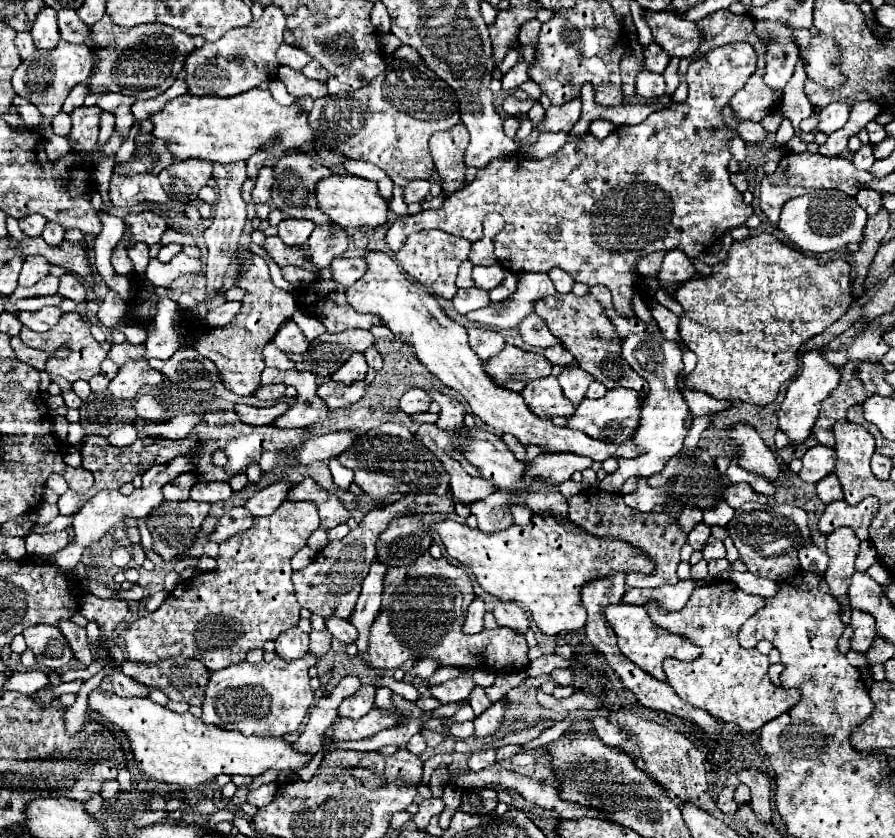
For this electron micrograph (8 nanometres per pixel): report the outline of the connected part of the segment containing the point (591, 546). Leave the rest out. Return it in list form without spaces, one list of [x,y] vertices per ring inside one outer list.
[[[534,514],[528,526],[510,526],[496,534],[482,534],[470,530],[466,524],[444,520],[432,524],[432,530],[442,538],[446,552],[468,566],[476,576],[476,582],[492,596],[500,600],[520,602],[542,630],[542,634],[574,632],[584,628],[586,610],[580,600],[580,590],[586,582],[596,578],[610,578],[618,572],[642,572],[650,576],[654,562],[650,556],[616,538],[598,538],[588,532],[576,532],[564,528],[554,516]]]

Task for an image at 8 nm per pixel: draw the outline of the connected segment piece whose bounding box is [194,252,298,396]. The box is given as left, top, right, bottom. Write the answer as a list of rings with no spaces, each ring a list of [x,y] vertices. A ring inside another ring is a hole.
[[[238,254],[242,258],[240,262],[240,288],[246,290],[246,296],[242,300],[240,312],[234,316],[234,320],[222,328],[208,328],[208,334],[204,338],[194,342],[194,348],[200,356],[212,360],[218,368],[218,372],[224,376],[224,384],[230,392],[238,396],[250,396],[260,386],[260,374],[266,368],[262,360],[264,346],[274,338],[278,328],[292,318],[294,310],[298,308],[294,302],[294,296],[286,290],[280,290],[272,284],[268,264],[264,258],[256,254]]]

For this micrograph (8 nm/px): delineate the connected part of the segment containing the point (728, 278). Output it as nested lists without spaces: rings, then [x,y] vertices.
[[[758,234],[734,242],[728,256],[716,264],[708,280],[694,278],[686,282],[684,288],[678,288],[676,300],[686,312],[680,318],[680,336],[698,356],[696,370],[684,378],[684,384],[714,398],[766,406],[776,400],[780,386],[796,374],[800,346],[812,336],[822,334],[848,312],[852,304],[850,266],[842,260],[824,262],[806,256],[772,234]]]

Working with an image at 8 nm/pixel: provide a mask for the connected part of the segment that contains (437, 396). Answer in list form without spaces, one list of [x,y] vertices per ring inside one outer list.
[[[428,392],[428,396],[440,404],[440,418],[436,422],[436,426],[440,430],[454,430],[464,424],[466,408],[462,402],[458,402],[456,398],[450,398],[446,394],[440,394],[440,392]]]

